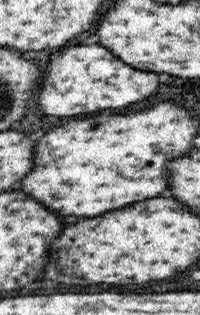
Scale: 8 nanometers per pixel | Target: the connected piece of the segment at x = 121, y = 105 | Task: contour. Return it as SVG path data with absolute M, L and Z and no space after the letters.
M100 44L90 46L72 46L58 54L52 54L48 72L38 94L38 104L44 114L50 116L76 116L90 114L100 110L124 110L130 104L146 100L158 88L158 74L148 74L142 70L132 70L112 56L110 50L104 50Z

